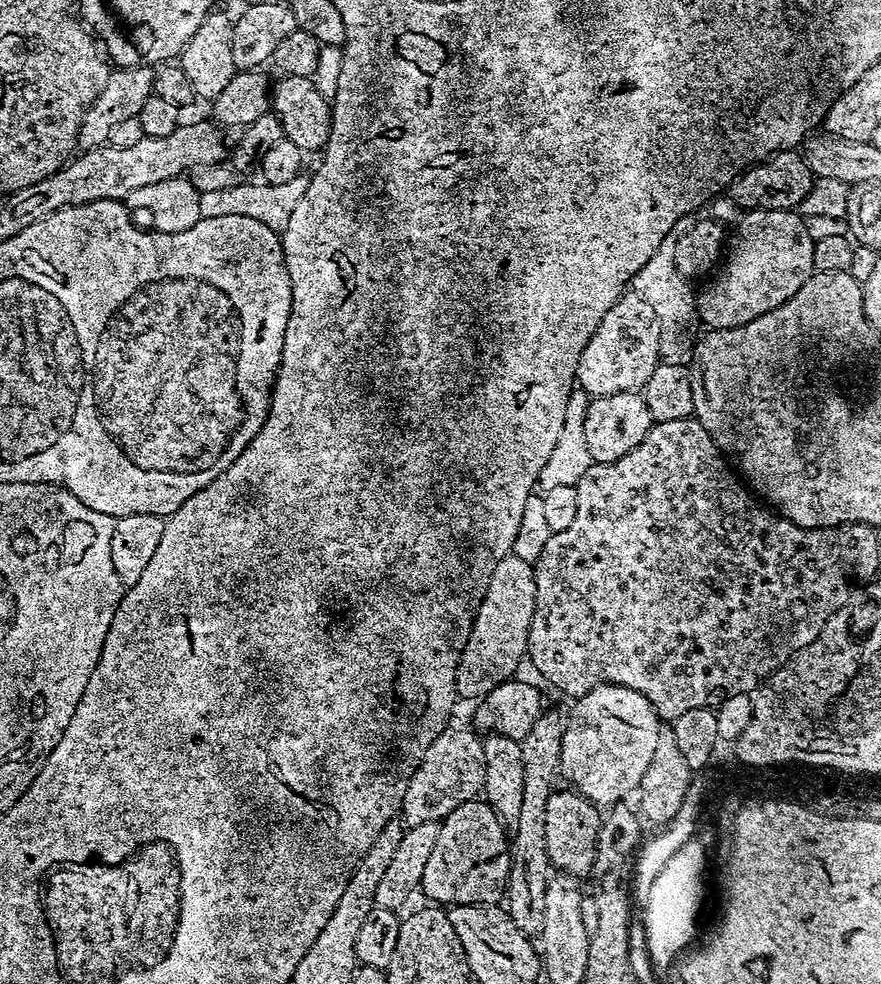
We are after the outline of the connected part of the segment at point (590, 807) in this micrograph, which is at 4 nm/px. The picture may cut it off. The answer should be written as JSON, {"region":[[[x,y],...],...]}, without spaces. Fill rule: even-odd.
{"region":[[[554,790],[546,802],[546,854],[551,867],[568,878],[587,877],[594,866],[602,812],[575,790]]]}

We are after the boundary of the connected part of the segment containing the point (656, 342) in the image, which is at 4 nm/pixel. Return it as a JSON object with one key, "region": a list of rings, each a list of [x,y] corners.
{"region":[[[639,294],[621,296],[580,360],[579,387],[584,387],[592,398],[640,392],[662,363],[660,347],[664,344],[664,330],[666,324],[659,320],[653,307]]]}

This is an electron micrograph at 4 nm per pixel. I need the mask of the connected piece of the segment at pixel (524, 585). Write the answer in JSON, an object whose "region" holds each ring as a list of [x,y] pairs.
{"region":[[[519,554],[508,556],[494,572],[490,586],[484,595],[484,601],[476,612],[476,621],[472,623],[472,633],[458,666],[456,675],[456,694],[461,701],[488,698],[495,693],[500,684],[513,679],[517,675],[516,667],[525,663],[528,656],[528,645],[532,638],[532,620],[536,614],[536,570],[527,564]]]}

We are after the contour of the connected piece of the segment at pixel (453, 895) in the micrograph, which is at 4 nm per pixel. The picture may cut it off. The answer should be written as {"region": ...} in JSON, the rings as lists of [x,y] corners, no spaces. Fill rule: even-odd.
{"region":[[[477,798],[474,800],[467,800],[462,806],[458,806],[458,810],[454,810],[445,820],[439,825],[438,831],[440,833],[436,836],[436,841],[430,844],[430,858],[426,858],[426,870],[422,870],[422,882],[419,886],[421,893],[425,892],[429,896],[431,903],[436,906],[451,906],[453,904],[479,904],[481,906],[492,906],[497,903],[496,900],[505,895],[508,886],[508,871],[512,865],[512,854],[510,851],[510,836],[504,833],[506,828],[505,821],[498,818],[498,814],[491,808],[483,799]]]}

